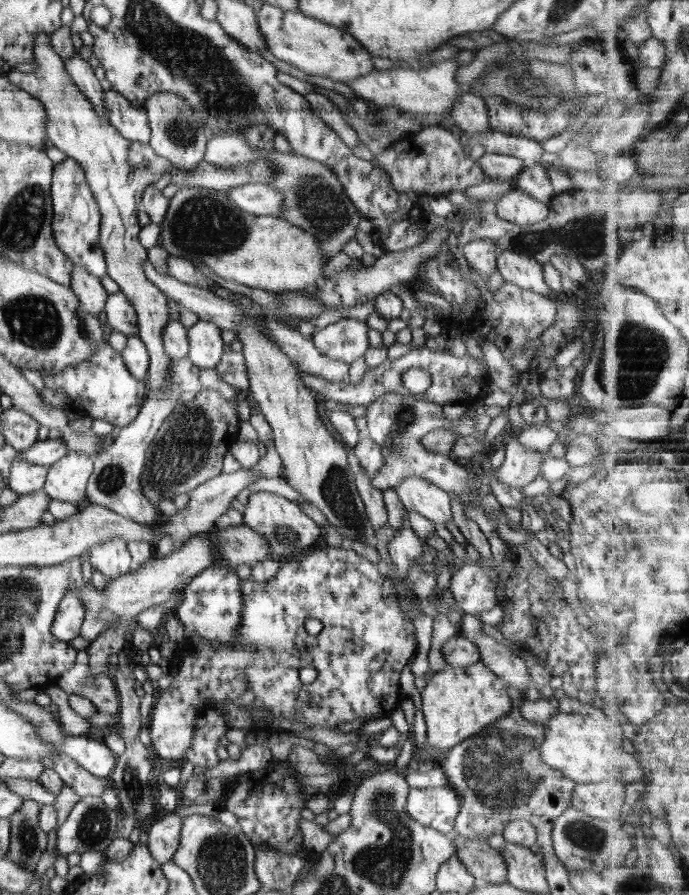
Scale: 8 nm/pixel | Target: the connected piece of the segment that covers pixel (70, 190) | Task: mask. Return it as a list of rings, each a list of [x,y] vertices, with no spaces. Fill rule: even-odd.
[[[66,157],[60,164],[54,166],[51,183],[51,200],[53,205],[52,232],[57,247],[68,257],[76,267],[82,267],[90,275],[98,279],[108,276],[108,265],[102,247],[100,246],[100,209],[82,165],[78,161]]]

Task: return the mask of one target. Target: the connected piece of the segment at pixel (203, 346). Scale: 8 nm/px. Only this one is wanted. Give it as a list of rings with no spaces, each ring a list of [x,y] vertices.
[[[197,321],[187,330],[189,359],[201,370],[214,369],[224,353],[222,329],[213,322]]]

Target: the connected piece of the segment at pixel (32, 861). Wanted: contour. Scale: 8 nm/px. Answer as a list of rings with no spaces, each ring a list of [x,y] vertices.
[[[26,798],[10,816],[10,846],[6,858],[20,862],[27,870],[36,870],[48,844],[47,834],[39,825],[38,803]]]

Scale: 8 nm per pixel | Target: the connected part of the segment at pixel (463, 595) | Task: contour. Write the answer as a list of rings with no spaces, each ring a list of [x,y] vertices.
[[[469,562],[462,565],[457,572],[451,576],[449,590],[456,597],[456,603],[464,613],[476,615],[478,613],[490,611],[498,606],[496,598],[496,583],[490,581],[487,571],[478,564]]]

